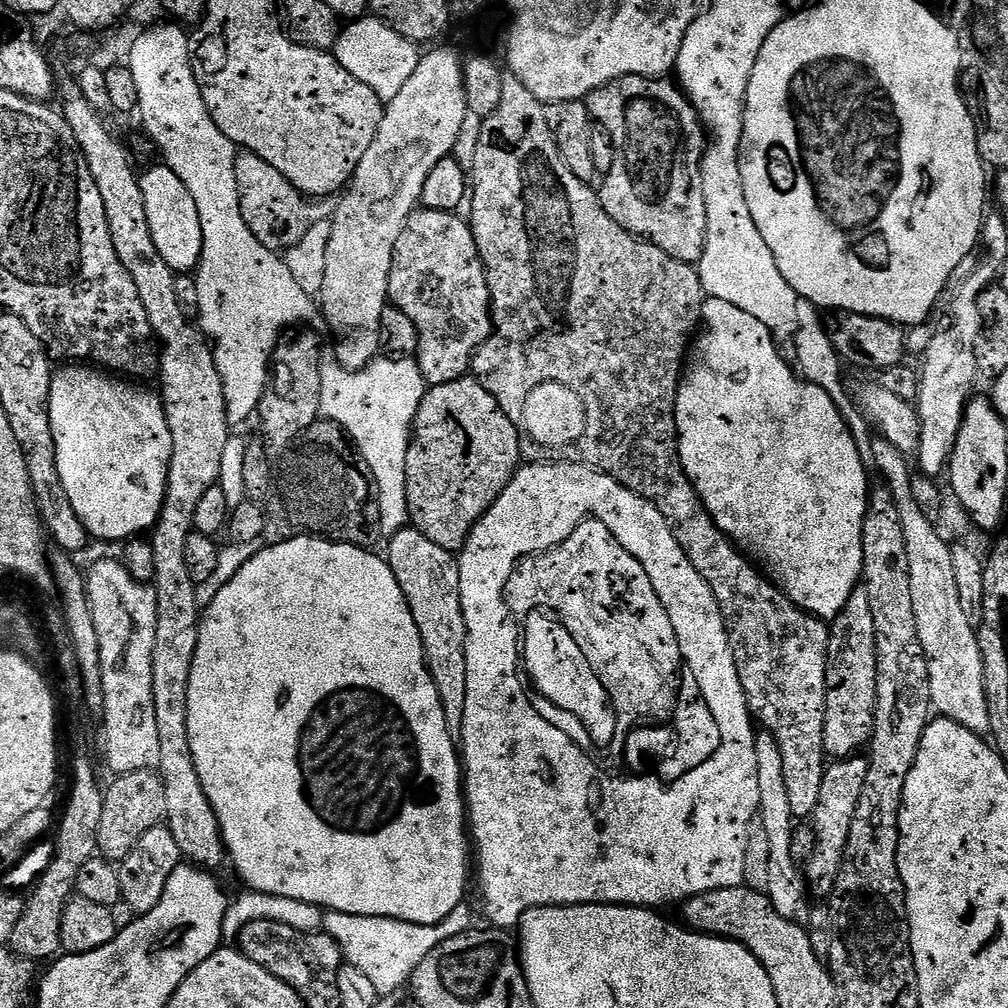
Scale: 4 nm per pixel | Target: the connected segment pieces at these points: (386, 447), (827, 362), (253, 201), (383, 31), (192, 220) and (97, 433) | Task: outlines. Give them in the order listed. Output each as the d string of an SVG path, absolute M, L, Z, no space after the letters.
M377 358L367 364L359 372L349 372L335 362L324 362L320 366L320 416L331 420L339 428L344 429L349 440L360 454L360 459L370 473L371 483L374 485L375 503L380 503L380 520L378 528L385 537L407 527L408 503L406 502L406 454L408 444L412 441L412 423L416 420L418 406L422 402L426 391L426 381L420 372L420 366L415 359L393 360L391 358Z
M799 298L797 303L797 319L798 330L795 332L792 339L792 346L796 352L796 361L799 373L803 379L811 382L811 384L822 387L831 396L831 400L837 406L839 413L842 414L843 420L846 422L851 436L854 438L855 445L858 446L860 457L866 464L872 463L873 460L873 439L874 434L869 424L868 419L864 417L857 406L857 401L848 394L842 382L842 367L841 359L836 352L832 343L831 335L824 328L820 316L819 309L810 302L809 299Z
M247 150L236 153L235 178L238 180L240 209L251 232L262 246L275 253L287 251L300 242L315 224L329 222L338 214L341 195L332 193L318 199L307 198L270 162Z
M371 14L347 24L341 29L332 49L336 61L354 78L374 90L385 104L393 101L417 69L421 57L417 45Z
M159 167L139 173L142 202L146 202L146 222L150 222L150 238L154 238L154 246L158 246L162 262L166 262L172 272L192 274L200 267L200 255L204 249L198 206L194 206L194 198L190 198L186 182L182 182L182 178L178 178L173 169Z
M76 362L57 367L53 371L48 413L50 414L50 430L56 447L58 478L62 482L62 490L66 490L66 498L70 498L70 506L74 506L74 514L78 514L78 518L82 522L82 526L88 531L89 537L96 539L97 536L100 540L127 542L156 527L156 520L160 517L160 511L164 505L164 496L168 492L168 467L172 457L172 439L170 438L170 428L166 422L163 399L155 391L152 392L147 392L144 386L139 383L129 382L127 379L117 378L107 371L97 370L92 366L81 366Z

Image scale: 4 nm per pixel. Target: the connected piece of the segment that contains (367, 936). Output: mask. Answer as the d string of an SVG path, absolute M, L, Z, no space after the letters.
M344 920L339 930L336 930L337 943L340 945L341 955L347 965L357 968L370 979L379 997L395 994L400 986L407 983L413 970L426 954L441 943L447 936L445 925L424 925L416 923L402 923L400 921L385 920Z

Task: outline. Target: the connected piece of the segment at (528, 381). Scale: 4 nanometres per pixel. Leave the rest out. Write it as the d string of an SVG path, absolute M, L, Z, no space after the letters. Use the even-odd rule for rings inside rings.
M505 79L502 86L502 102L494 114L483 117L480 138L476 149L474 168L470 173L470 204L472 202L472 216L470 223L480 257L484 263L484 272L488 275L488 289L492 295L492 327L493 332L487 342L479 348L472 357L471 373L493 398L498 401L502 411L514 422L520 430L521 437L533 440L532 448L541 452L543 459L548 462L563 462L565 464L584 464L588 468L595 468L597 472L605 472L622 486L626 486L634 494L646 498L669 522L678 546L685 551L686 558L698 574L708 583L714 598L721 608L724 625L728 631L730 650L733 652L734 662L737 664L738 678L742 684L744 697L751 711L753 721L761 729L767 730L777 742L781 751L782 766L784 767L785 786L789 794L789 805L792 807L793 817L811 817L814 806L818 802L818 790L824 777L826 767L826 753L824 750L824 693L826 691L826 666L828 665L828 637L830 628L818 616L805 612L789 596L772 583L769 577L762 574L761 569L749 560L727 536L721 532L708 511L700 503L696 491L692 488L684 467L680 461L680 445L676 439L676 392L680 389L682 369L686 364L686 353L690 348L688 335L697 331L701 323L700 311L706 299L704 287L700 281L700 273L693 265L684 264L680 260L670 258L658 246L649 244L639 236L630 235L625 228L618 226L610 214L600 205L597 189L590 184L584 184L566 166L561 158L558 146L554 142L554 134L550 134L550 126L546 122L545 105L518 79ZM538 386L560 386L568 390L580 404L582 410L582 430L574 440L556 438L558 432L554 428L542 428L544 424L526 424L526 418L517 409L516 391L535 390Z

